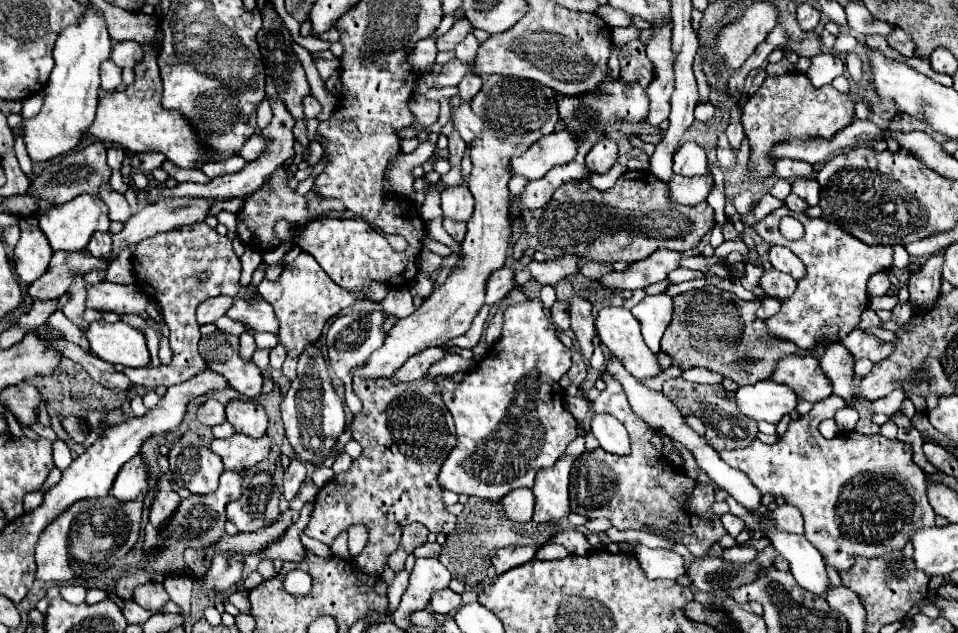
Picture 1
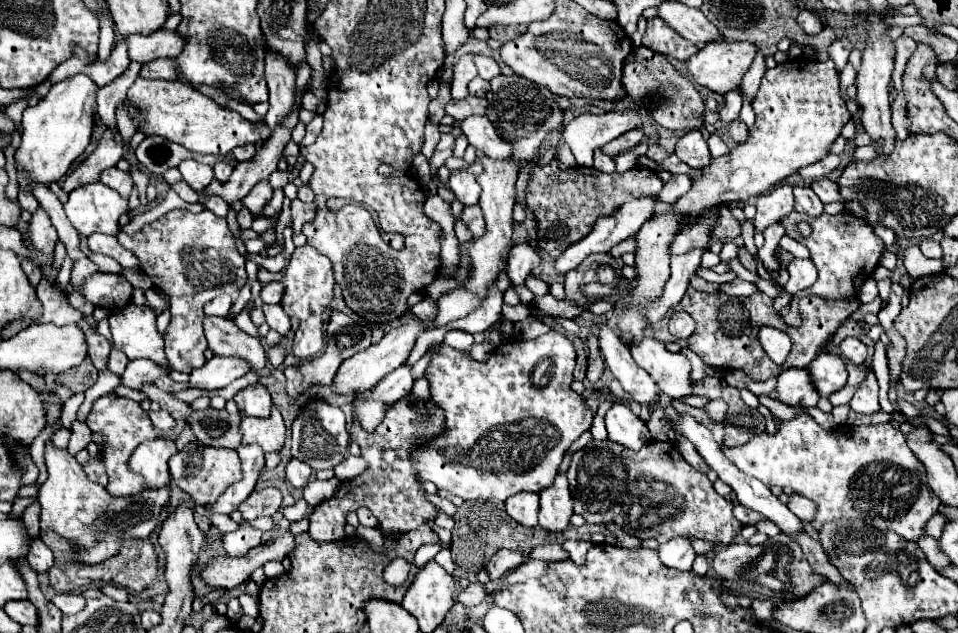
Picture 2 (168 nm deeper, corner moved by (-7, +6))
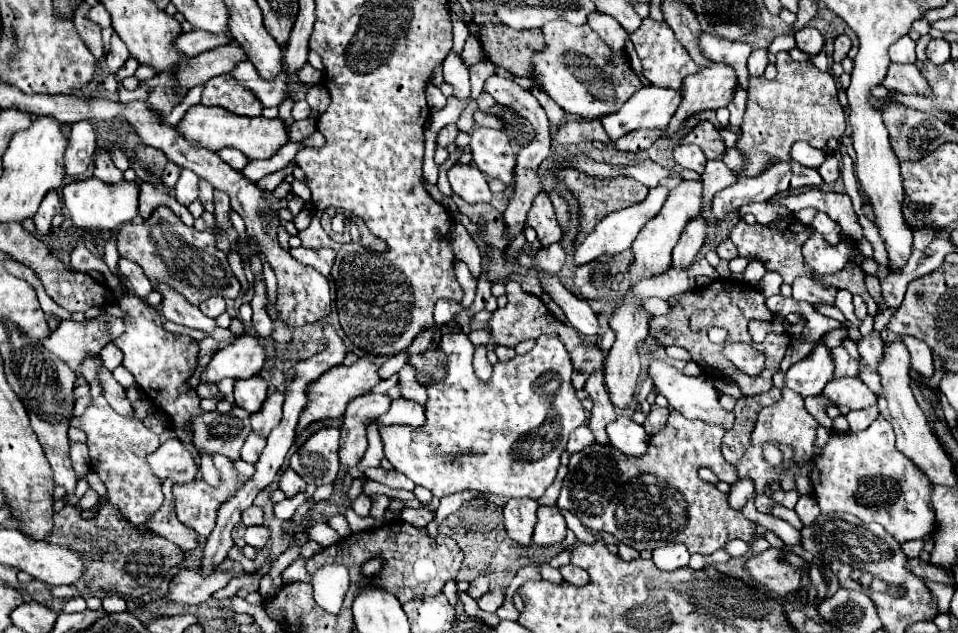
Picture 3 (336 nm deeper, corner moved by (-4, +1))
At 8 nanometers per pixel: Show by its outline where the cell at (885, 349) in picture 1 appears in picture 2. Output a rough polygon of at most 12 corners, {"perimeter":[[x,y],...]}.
{"perimeter":[[858,338],[840,342],[840,356],[864,364],[868,348]]}

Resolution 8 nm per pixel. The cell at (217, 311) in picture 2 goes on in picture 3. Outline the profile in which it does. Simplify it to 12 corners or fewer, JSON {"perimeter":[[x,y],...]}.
{"perimeter":[[219,295],[199,303],[203,315],[217,319],[225,313]]}

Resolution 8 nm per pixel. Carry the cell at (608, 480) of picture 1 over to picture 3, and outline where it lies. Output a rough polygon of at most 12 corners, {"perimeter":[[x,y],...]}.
{"perimeter":[[675,409],[643,457],[589,445],[557,505],[637,551],[711,555],[755,523],[723,429]]}

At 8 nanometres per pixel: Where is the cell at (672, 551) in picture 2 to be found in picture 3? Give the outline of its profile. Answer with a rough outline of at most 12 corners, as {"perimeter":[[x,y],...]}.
{"perimeter":[[683,543],[653,551],[653,563],[663,571],[687,567]]}

